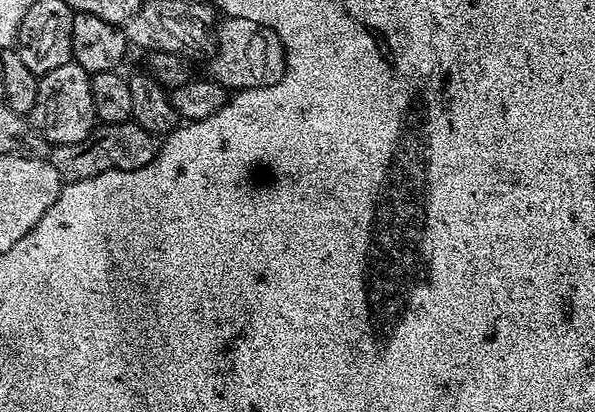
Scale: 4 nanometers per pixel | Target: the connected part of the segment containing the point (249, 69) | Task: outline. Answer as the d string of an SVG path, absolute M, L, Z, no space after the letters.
M227 17L218 22L215 47L210 54L210 80L221 83L228 91L256 89L262 85L276 85L287 66L281 39L272 29L253 23L253 19Z

